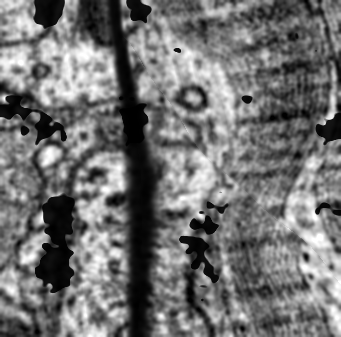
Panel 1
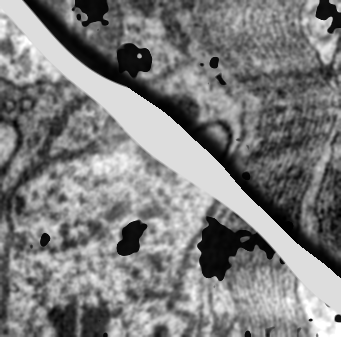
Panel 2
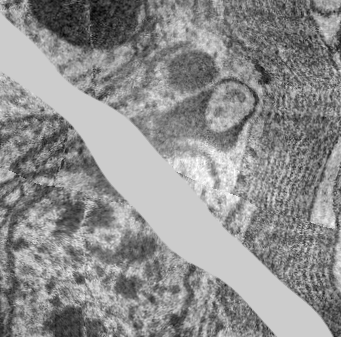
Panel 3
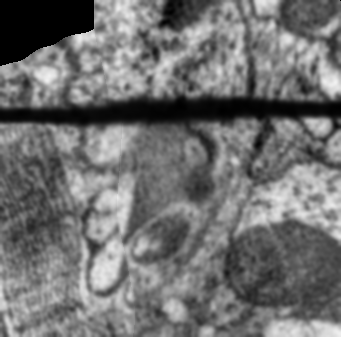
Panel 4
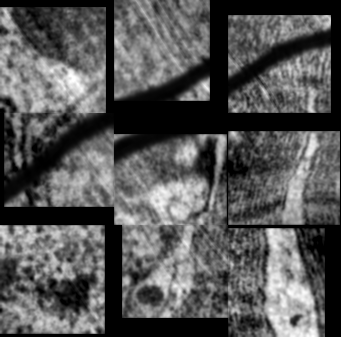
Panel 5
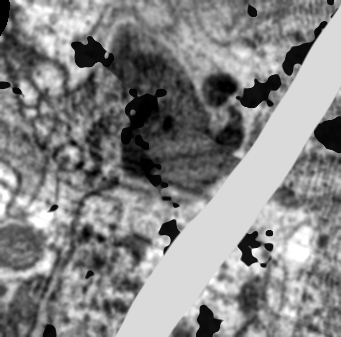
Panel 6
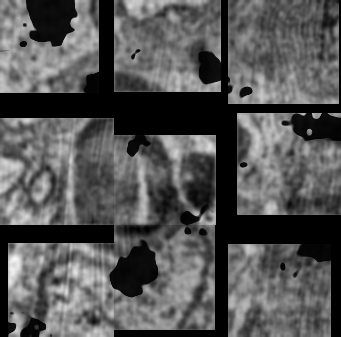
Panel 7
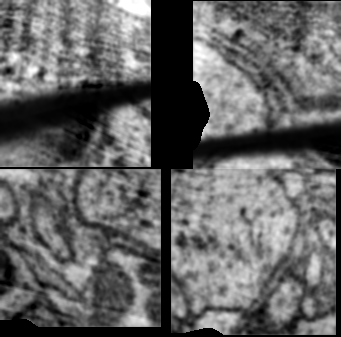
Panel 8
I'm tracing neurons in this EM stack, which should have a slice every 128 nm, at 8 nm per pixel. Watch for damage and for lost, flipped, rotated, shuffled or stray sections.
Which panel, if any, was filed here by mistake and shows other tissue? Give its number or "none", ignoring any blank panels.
none

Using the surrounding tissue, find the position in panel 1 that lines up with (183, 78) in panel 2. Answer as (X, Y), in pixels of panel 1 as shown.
(165, 37)

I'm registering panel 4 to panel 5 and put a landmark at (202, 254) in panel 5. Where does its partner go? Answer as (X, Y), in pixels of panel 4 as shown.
(26, 128)

